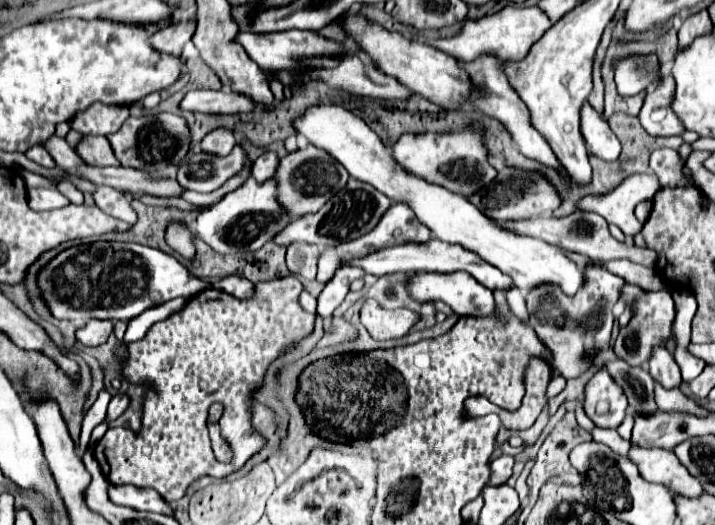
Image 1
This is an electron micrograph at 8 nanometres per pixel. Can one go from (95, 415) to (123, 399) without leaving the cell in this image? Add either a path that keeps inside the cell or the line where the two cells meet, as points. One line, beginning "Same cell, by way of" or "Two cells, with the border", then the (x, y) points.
Two cells, with the border (106, 420), (106, 413), (108, 410), (109, 402), (111, 402), (112, 395)

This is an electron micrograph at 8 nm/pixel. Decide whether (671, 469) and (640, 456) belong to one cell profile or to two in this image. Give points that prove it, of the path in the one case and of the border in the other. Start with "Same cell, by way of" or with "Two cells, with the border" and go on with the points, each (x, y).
Same cell, by way of (657, 464)

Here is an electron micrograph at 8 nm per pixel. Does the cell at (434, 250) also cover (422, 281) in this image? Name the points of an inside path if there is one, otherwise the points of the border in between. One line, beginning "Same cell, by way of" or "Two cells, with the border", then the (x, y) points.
Two cells, with the border (410, 274), (415, 272), (448, 274), (457, 270), (464, 270), (492, 291)

